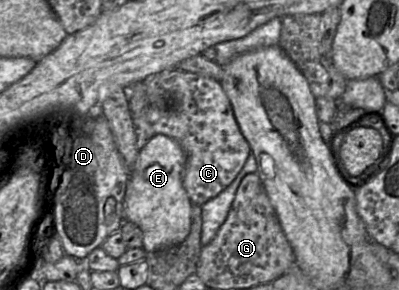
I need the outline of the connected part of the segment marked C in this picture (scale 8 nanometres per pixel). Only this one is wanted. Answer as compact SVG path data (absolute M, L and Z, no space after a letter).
M171 68L144 80L147 139L163 134L179 143L186 154L182 182L192 204L202 206L236 178L251 148L235 120L220 82L200 74Z

